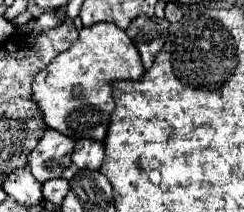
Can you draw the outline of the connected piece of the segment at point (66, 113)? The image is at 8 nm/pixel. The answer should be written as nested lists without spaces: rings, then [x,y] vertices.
[[[94,24],[90,28],[80,30],[80,38],[64,52],[60,52],[38,76],[34,78],[34,100],[38,102],[38,108],[44,114],[44,122],[48,128],[54,128],[70,138],[90,138],[102,142],[108,134],[110,116],[116,108],[114,96],[112,96],[112,82],[114,80],[140,80],[144,76],[142,60],[138,56],[138,50],[134,48],[132,40],[126,36],[124,30],[120,30],[114,24]]]

